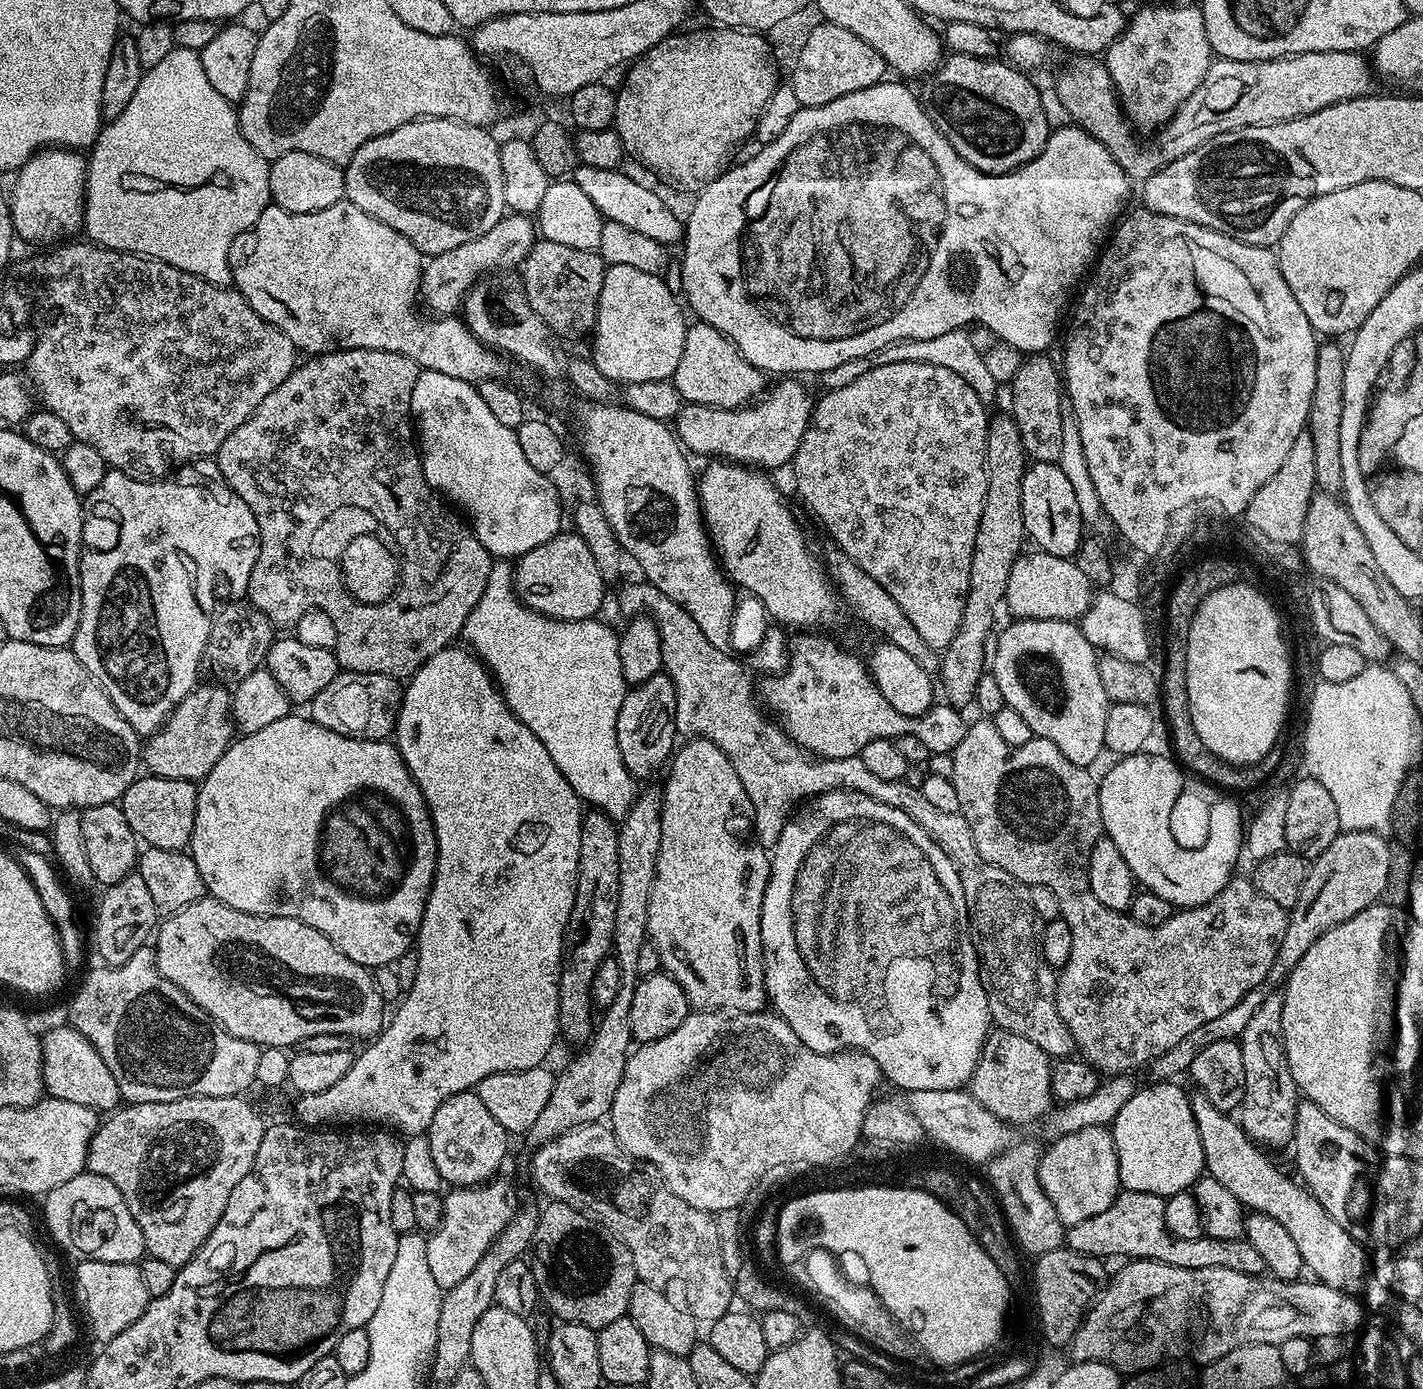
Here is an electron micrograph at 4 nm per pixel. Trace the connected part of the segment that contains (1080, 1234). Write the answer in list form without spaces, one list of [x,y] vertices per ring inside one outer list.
[[[1121,1191],[1119,1196],[1114,1198],[1114,1202],[1110,1202],[1110,1207],[1102,1210],[1102,1214],[1094,1214],[1094,1218],[1085,1218],[1084,1221],[1077,1224],[1067,1225],[1066,1228],[1066,1247],[1070,1251],[1076,1251],[1078,1254],[1094,1256],[1099,1258],[1107,1258],[1106,1256],[1128,1256],[1124,1258],[1135,1258],[1138,1260],[1157,1260],[1163,1264],[1170,1266],[1182,1266],[1186,1270],[1202,1270],[1206,1266],[1222,1266],[1222,1270],[1238,1270],[1238,1274],[1250,1274],[1251,1276],[1259,1276],[1265,1271],[1264,1259],[1255,1251],[1254,1246],[1250,1246],[1250,1242],[1243,1238],[1239,1240],[1227,1240],[1226,1238],[1210,1238],[1209,1236],[1199,1236],[1198,1238],[1178,1238],[1174,1234],[1170,1234],[1170,1230],[1166,1226],[1166,1210],[1164,1209],[1165,1197],[1155,1196],[1154,1194],[1146,1194],[1145,1192]]]

